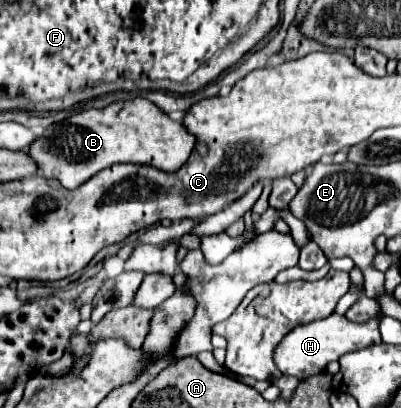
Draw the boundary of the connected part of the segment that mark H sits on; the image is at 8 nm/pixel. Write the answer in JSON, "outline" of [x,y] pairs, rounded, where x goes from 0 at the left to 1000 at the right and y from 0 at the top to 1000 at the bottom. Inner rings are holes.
{"outline":[[[823,770],[818,779],[803,779],[803,784],[758,794],[758,799],[738,799],[738,809],[728,809],[728,819],[713,819],[708,838],[688,848],[683,887],[703,917],[723,917],[748,931],[798,917],[808,912],[818,887],[843,882],[853,868],[948,843],[943,789],[948,784],[918,784],[908,794],[883,794],[883,789],[868,789],[858,775]]]}

